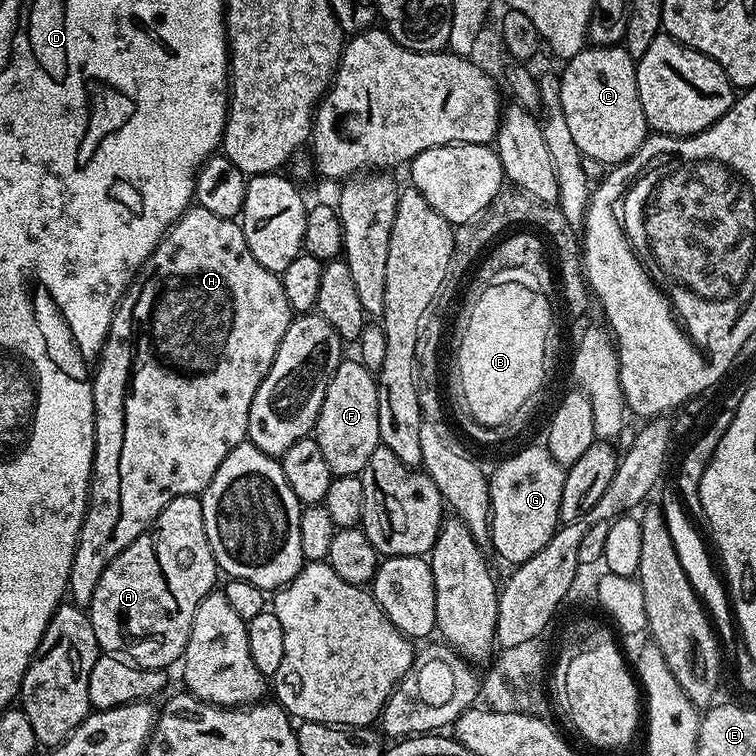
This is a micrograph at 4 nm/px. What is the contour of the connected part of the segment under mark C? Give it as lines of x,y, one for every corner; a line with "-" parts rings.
585,46
578,54
569,58
563,67
564,72
559,73
562,111
582,156
594,158
606,166
615,166
628,160
650,135
648,119
638,98
636,60
623,46

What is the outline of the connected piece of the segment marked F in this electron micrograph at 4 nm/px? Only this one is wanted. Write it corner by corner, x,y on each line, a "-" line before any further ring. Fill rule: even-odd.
341,359
326,386
326,398
322,402
320,416
316,419
314,439
322,446
326,462
336,476
355,476
363,473
370,454
381,447
378,430
378,394
376,377
359,359

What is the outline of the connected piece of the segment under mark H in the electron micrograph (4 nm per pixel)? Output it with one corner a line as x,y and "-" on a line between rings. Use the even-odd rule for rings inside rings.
199,206
189,207
188,211
183,212
169,228
168,233
162,237
160,244
150,254
150,258
144,265
141,266
140,271
128,285
124,296
120,299
120,304
116,308
114,318
110,322
110,330
108,337
104,340
104,345
101,346
98,359
94,365
94,375
92,378
92,393
94,394
94,414
96,415
96,449
94,450
94,462
92,463
92,485
88,487
88,509
84,515
82,522
82,530
78,534
78,542
74,550
74,562
70,566
70,578
68,579
67,595
70,597
71,603
78,607
87,609
94,598
94,589
98,586
98,578
102,578
102,570
106,570
106,566
110,566
110,562
114,562
114,558
118,558
118,554
122,554
122,550
126,550
126,546
130,546
130,542
134,542
134,538
138,538
143,532
152,525
158,518
158,514
170,502
174,502
174,498
179,496
194,496
203,493
203,490
209,482
214,478
214,474
218,470
218,466
222,466
222,462
226,458
226,454
230,454
230,450
234,450
240,444
245,443
248,435
248,419
250,418
250,406
254,402
254,394
258,394
258,386
262,386
262,378
266,378
266,374
270,370
270,366
274,362
274,354
278,354
278,346
282,342
282,338
286,334
286,330
290,327
294,319
294,313
290,302
286,302
286,290
282,286
280,276
275,272
266,270
266,266
262,266
262,262
258,262
254,258
254,254
250,254
250,246
246,246
246,238
244,232
240,228
239,223
235,219
228,219
226,217
218,217
217,214
212,214
210,210
206,210

